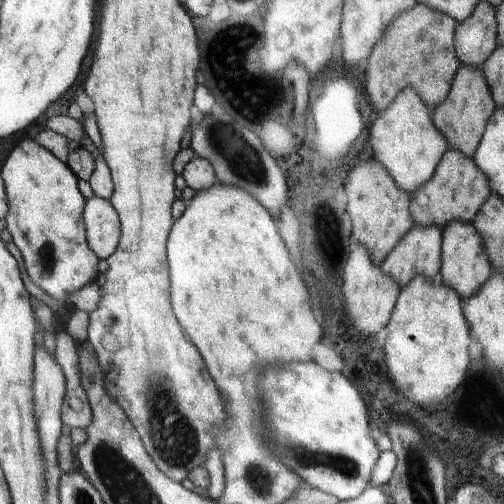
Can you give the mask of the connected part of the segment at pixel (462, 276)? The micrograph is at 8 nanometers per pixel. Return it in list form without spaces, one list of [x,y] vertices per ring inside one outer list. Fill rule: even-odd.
[[[454,220],[442,230],[444,239],[441,243],[441,257],[444,262],[438,279],[450,286],[462,300],[473,298],[492,274],[492,265],[485,250],[485,242],[481,240],[481,233],[477,232],[476,225],[472,222],[464,223],[460,220]]]

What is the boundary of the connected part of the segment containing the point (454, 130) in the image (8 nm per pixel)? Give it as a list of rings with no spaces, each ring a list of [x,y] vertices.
[[[462,63],[453,80],[448,98],[432,110],[433,122],[449,145],[459,149],[465,156],[472,157],[476,154],[495,108],[496,102],[493,100],[492,90],[486,81],[482,66]]]

